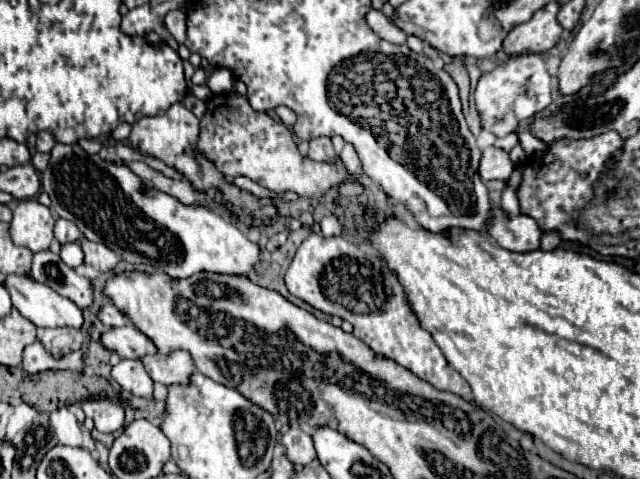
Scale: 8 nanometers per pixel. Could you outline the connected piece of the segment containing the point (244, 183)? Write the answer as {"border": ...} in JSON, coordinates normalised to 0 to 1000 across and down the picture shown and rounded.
{"border":[[[372,367],[372,372],[366,372],[366,380],[369,384],[375,384],[378,392],[384,392],[384,397],[391,397],[391,401],[397,401],[397,405],[403,405],[403,409],[434,409],[434,405],[425,405],[425,401],[419,401],[419,397],[413,397],[406,384],[400,384],[400,380],[394,380],[394,376],[388,376],[388,372],[381,372],[381,367]]]}

